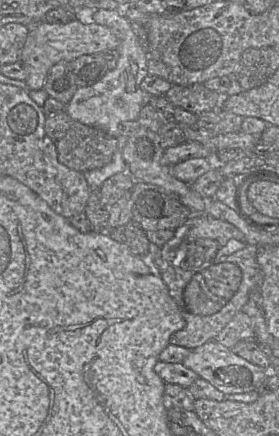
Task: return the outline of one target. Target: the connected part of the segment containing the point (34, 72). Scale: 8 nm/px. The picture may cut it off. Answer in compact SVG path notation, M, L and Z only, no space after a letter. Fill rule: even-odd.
M86 17L77 18L65 24L41 21L30 28L22 50L20 61L25 64L28 72L25 82L30 90L41 90L50 68L56 63L71 62L85 54L118 50L119 44L119 38L110 28Z

